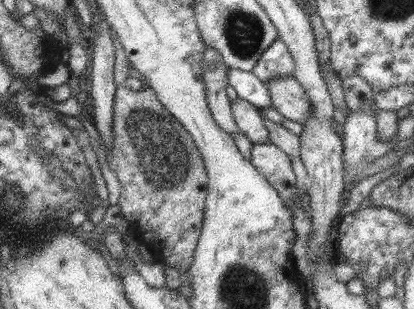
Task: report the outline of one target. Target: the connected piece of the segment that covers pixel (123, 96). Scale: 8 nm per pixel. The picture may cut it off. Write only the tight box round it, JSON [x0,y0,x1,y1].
[106,28,208,271]

